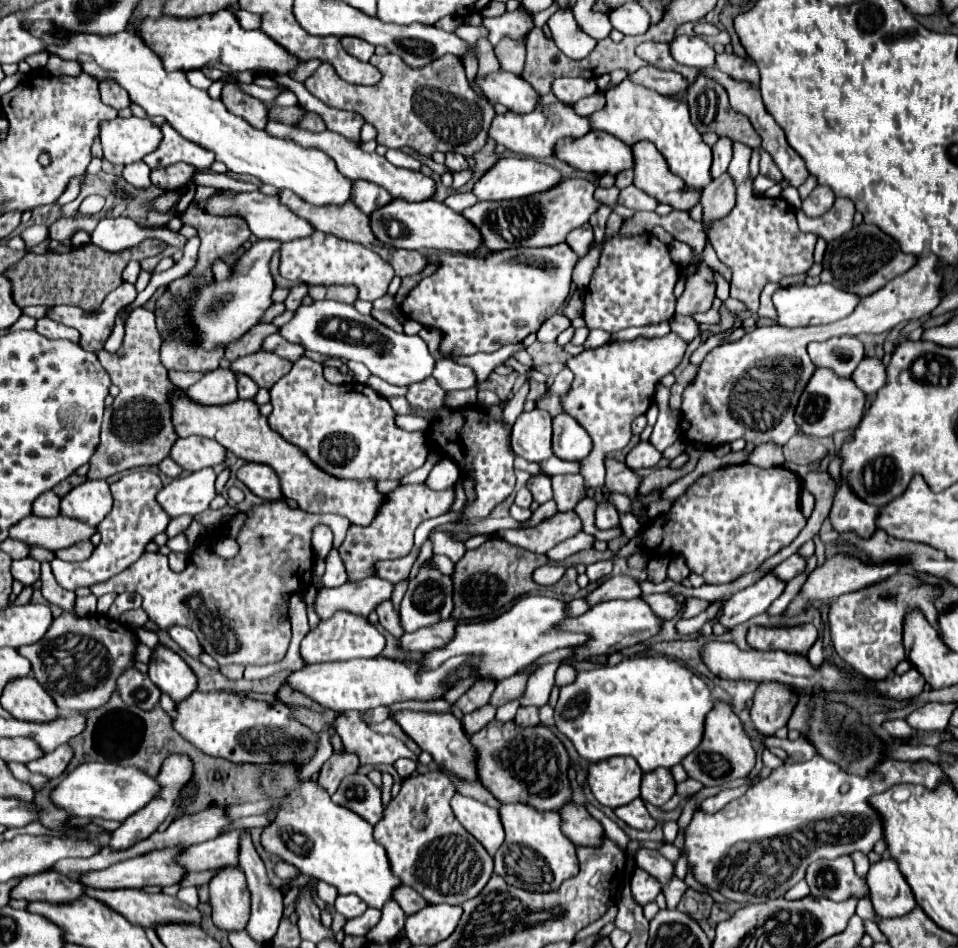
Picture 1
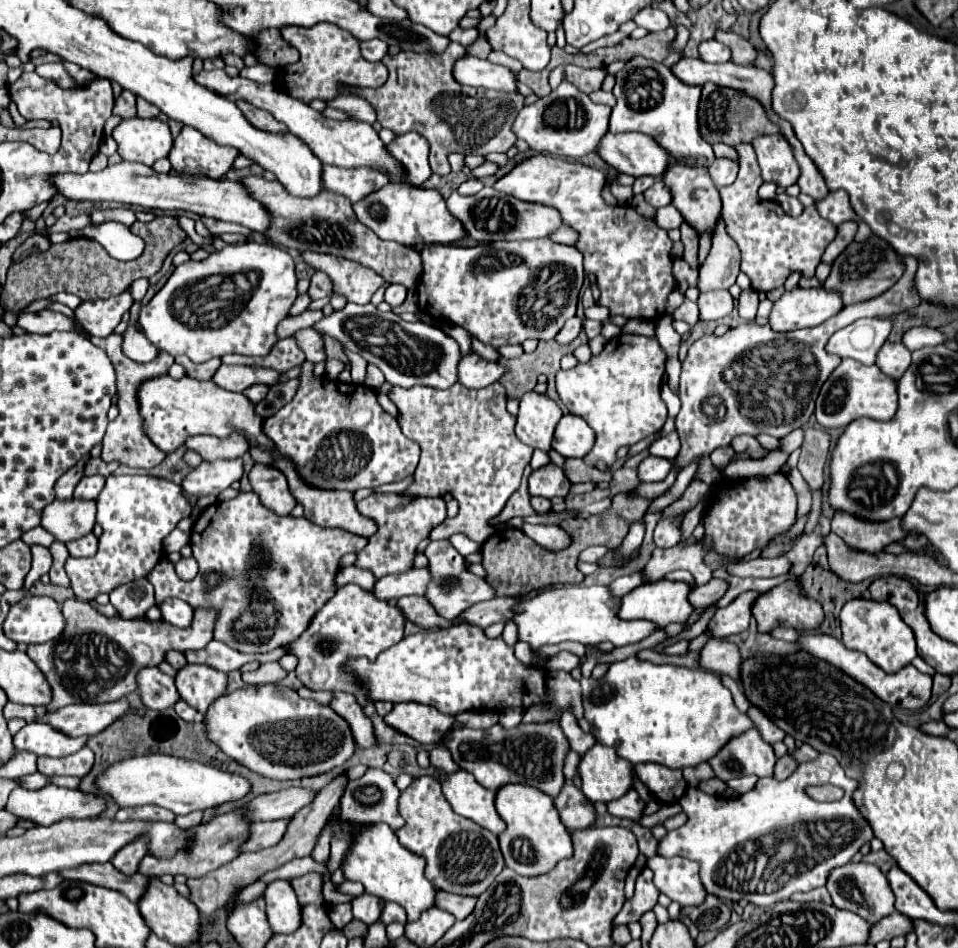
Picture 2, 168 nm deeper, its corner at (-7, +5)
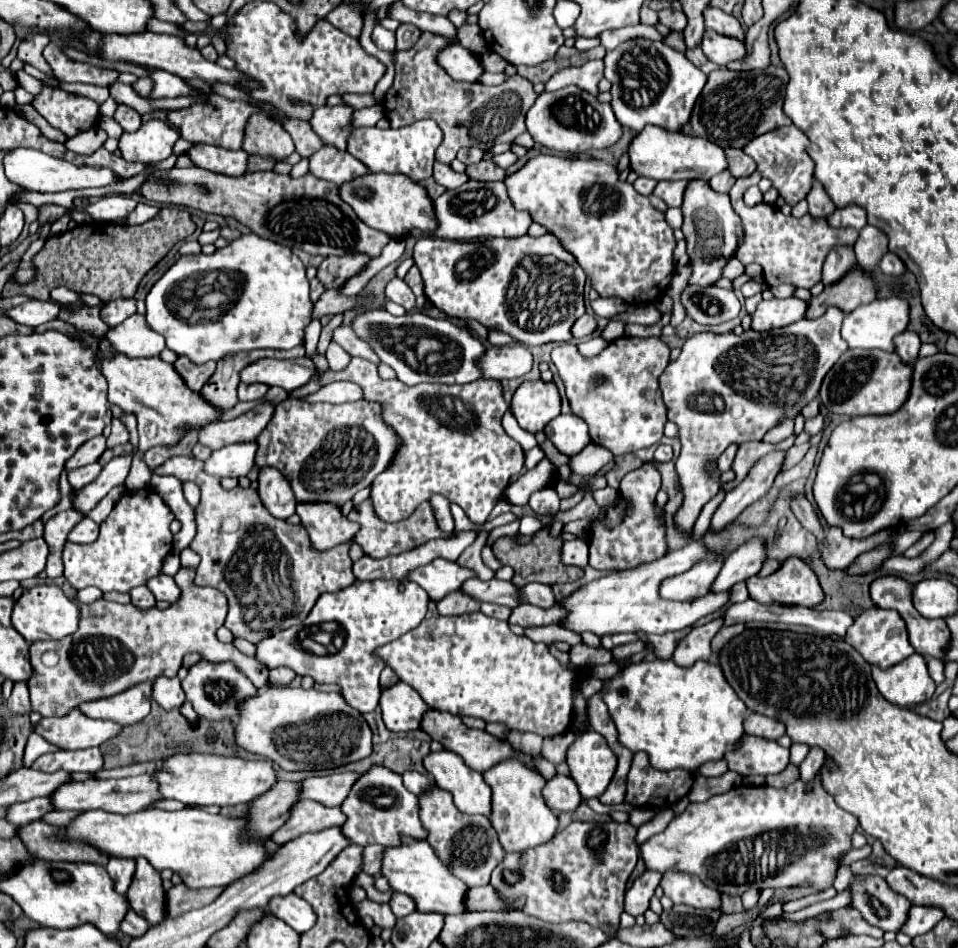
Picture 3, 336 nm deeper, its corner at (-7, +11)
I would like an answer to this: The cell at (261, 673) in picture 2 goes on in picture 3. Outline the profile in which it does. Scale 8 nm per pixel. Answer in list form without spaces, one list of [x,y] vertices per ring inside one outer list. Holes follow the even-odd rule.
[[[179,569],[175,579],[181,597],[167,609],[139,609],[133,603],[119,605],[105,599],[93,605],[75,601],[81,611],[77,633],[63,641],[37,641],[29,649],[33,667],[33,675],[27,681],[31,711],[41,713],[41,717],[63,717],[81,703],[117,695],[157,677],[175,677],[183,657],[193,651],[211,663],[233,661],[255,687],[265,687],[269,669],[259,665],[255,657],[241,653],[235,645],[225,645],[215,637],[227,615],[227,597],[219,589],[195,585],[195,569]]]

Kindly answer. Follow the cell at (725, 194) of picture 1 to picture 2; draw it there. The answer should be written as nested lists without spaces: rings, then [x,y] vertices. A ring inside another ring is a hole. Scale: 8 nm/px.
[[[723,217],[717,219],[713,229],[713,243],[707,259],[699,267],[697,289],[701,293],[715,289],[729,289],[739,275],[739,247],[727,235]]]

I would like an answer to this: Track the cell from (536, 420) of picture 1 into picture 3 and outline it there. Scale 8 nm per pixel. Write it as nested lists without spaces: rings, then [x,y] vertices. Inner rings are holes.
[[[541,379],[523,381],[513,393],[509,409],[525,431],[531,431],[531,433],[543,431],[545,425],[561,413],[559,389],[553,381],[549,383]]]

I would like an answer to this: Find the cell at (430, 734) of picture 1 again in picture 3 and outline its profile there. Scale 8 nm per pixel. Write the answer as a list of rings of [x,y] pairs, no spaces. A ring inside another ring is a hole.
[[[403,681],[381,689],[379,707],[383,711],[383,721],[391,731],[419,729],[421,717],[429,709],[419,693],[415,693],[415,689]]]

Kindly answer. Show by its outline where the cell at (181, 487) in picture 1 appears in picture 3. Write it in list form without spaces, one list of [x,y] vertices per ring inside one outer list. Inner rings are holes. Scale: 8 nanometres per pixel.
[[[257,441],[227,445],[213,451],[213,455],[205,461],[205,473],[221,477],[243,477],[253,469],[255,453]]]

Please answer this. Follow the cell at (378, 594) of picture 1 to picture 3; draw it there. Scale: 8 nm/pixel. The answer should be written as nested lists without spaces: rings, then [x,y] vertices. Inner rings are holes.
[[[435,559],[435,561],[415,569],[415,573],[409,573],[407,579],[421,585],[427,591],[429,599],[439,601],[445,595],[461,589],[461,585],[471,577],[477,577],[477,573],[473,569],[461,567],[447,559]]]

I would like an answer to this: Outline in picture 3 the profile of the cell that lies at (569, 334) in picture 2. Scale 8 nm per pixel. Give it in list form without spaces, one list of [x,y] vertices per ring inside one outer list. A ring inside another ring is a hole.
[[[583,315],[579,317],[579,321],[575,321],[573,325],[573,337],[581,339],[581,337],[589,337],[597,331],[597,321],[593,315]]]

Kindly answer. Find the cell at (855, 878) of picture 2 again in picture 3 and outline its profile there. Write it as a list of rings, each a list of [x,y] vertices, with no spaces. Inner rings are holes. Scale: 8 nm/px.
[[[855,875],[853,877],[853,901],[855,909],[863,919],[883,931],[901,931],[913,907],[903,895],[891,891],[885,879],[877,875]]]

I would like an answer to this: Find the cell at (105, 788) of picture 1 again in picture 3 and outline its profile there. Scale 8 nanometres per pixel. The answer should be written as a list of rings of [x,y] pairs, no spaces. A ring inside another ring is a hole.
[[[179,753],[163,761],[163,767],[157,771],[157,781],[159,781],[159,791],[165,799],[177,799],[187,805],[239,805],[239,803],[249,803],[263,793],[267,793],[275,783],[275,771],[271,761],[249,761],[241,757],[223,757],[223,755],[203,755],[203,753]]]

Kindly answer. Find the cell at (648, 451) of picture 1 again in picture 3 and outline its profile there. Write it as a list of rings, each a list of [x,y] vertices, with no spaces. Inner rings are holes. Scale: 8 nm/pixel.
[[[643,463],[639,469],[627,473],[619,485],[619,495],[627,501],[621,523],[609,529],[599,521],[591,521],[589,547],[587,541],[583,539],[565,541],[561,547],[563,565],[587,567],[587,555],[589,555],[589,565],[593,569],[619,571],[663,557],[667,551],[667,541],[665,541],[665,517],[663,517],[665,511],[655,503],[655,495],[659,489],[661,489],[661,473],[653,467],[653,463]]]

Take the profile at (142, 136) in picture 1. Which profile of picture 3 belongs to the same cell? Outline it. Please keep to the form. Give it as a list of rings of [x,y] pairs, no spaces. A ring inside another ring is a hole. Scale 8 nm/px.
[[[149,119],[135,133],[123,133],[119,149],[125,161],[159,163],[173,155],[173,145],[179,139],[179,131],[165,121]]]

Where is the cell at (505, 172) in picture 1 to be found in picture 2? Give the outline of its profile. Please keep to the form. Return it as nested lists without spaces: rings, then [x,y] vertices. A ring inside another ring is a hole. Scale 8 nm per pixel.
[[[533,155],[529,159],[523,159],[521,163],[517,163],[505,177],[495,181],[495,189],[517,197],[521,201],[535,201],[535,203],[543,203],[543,205],[551,205],[555,209],[559,209],[559,213],[563,215],[565,225],[573,227],[575,231],[579,231],[579,239],[575,243],[575,247],[583,253],[585,257],[585,273],[593,273],[595,281],[601,289],[601,297],[599,297],[599,305],[609,309],[611,317],[625,317],[625,319],[633,319],[633,317],[641,317],[641,319],[649,319],[653,321],[657,315],[663,317],[665,315],[665,305],[667,305],[667,297],[675,291],[677,281],[671,273],[671,247],[673,241],[667,237],[667,231],[661,229],[653,219],[641,217],[633,207],[623,205],[623,207],[609,207],[603,197],[603,183],[605,183],[605,175],[597,169],[591,169],[579,161],[567,161],[563,157],[553,157],[553,155]]]

